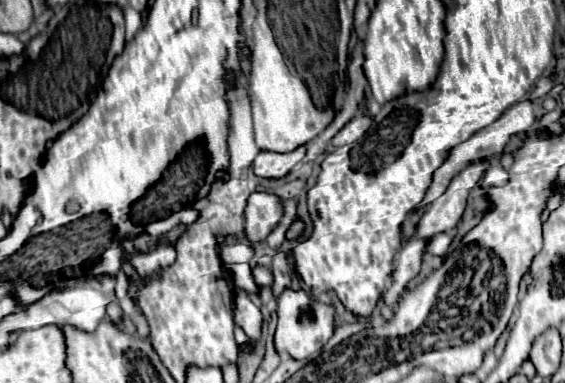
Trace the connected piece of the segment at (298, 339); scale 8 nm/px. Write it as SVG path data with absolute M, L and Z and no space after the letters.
M286 288L278 302L276 302L276 314L278 314L278 326L274 334L274 350L278 354L288 354L294 360L304 360L316 352L322 350L322 346L330 340L334 334L334 306L314 300L306 290L292 290Z

